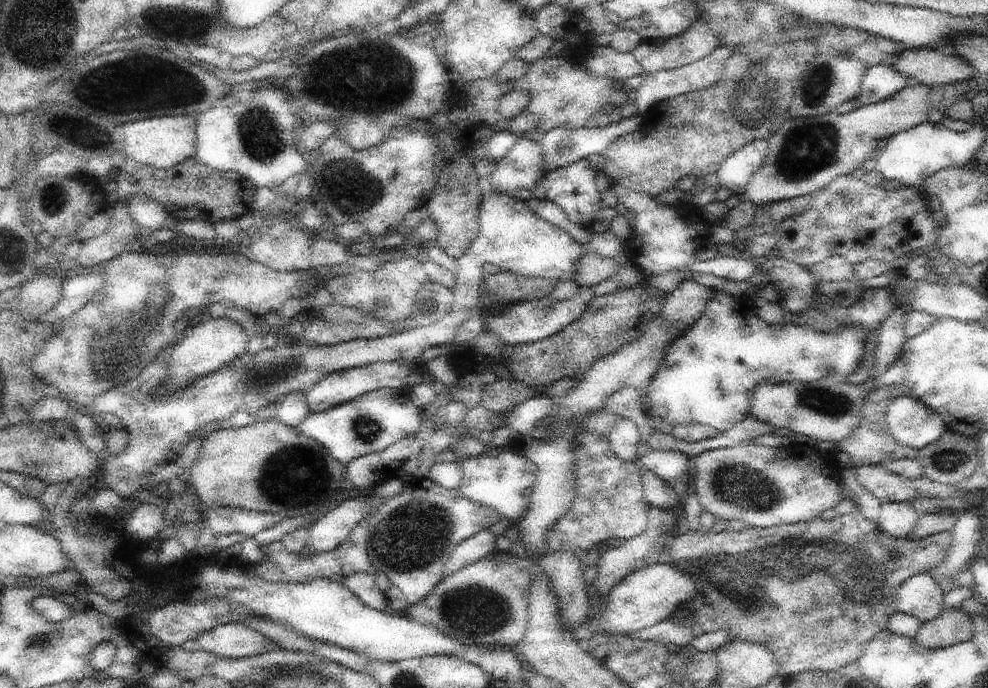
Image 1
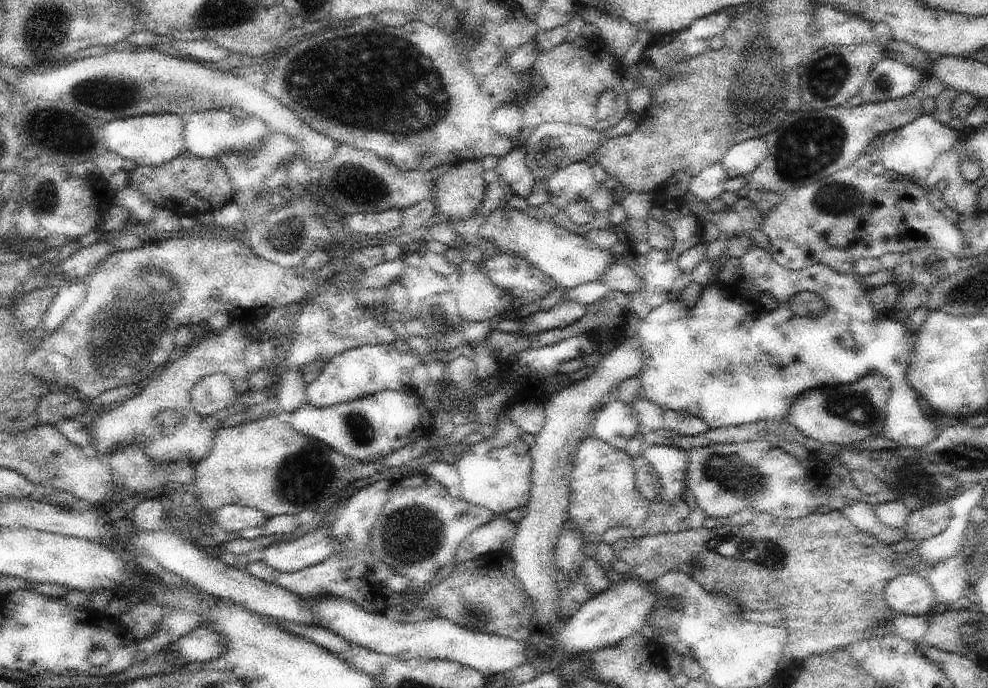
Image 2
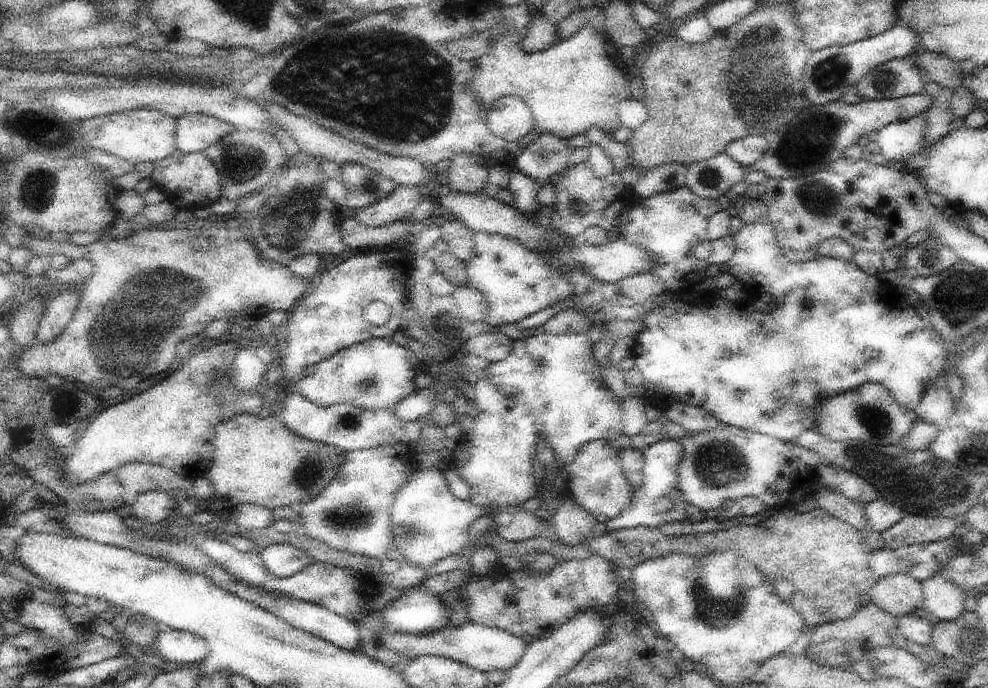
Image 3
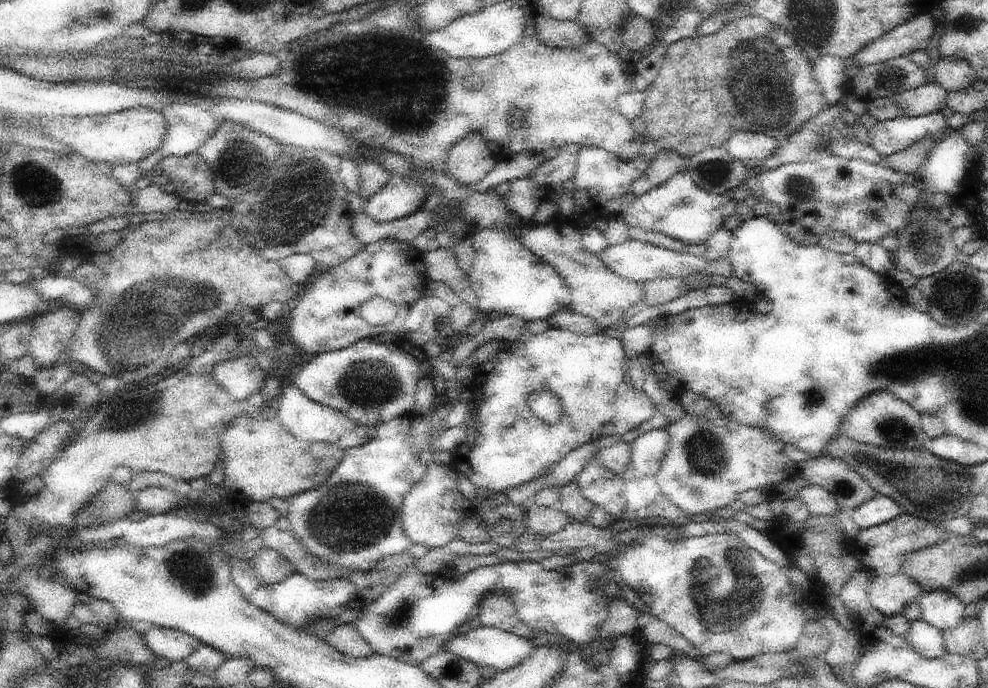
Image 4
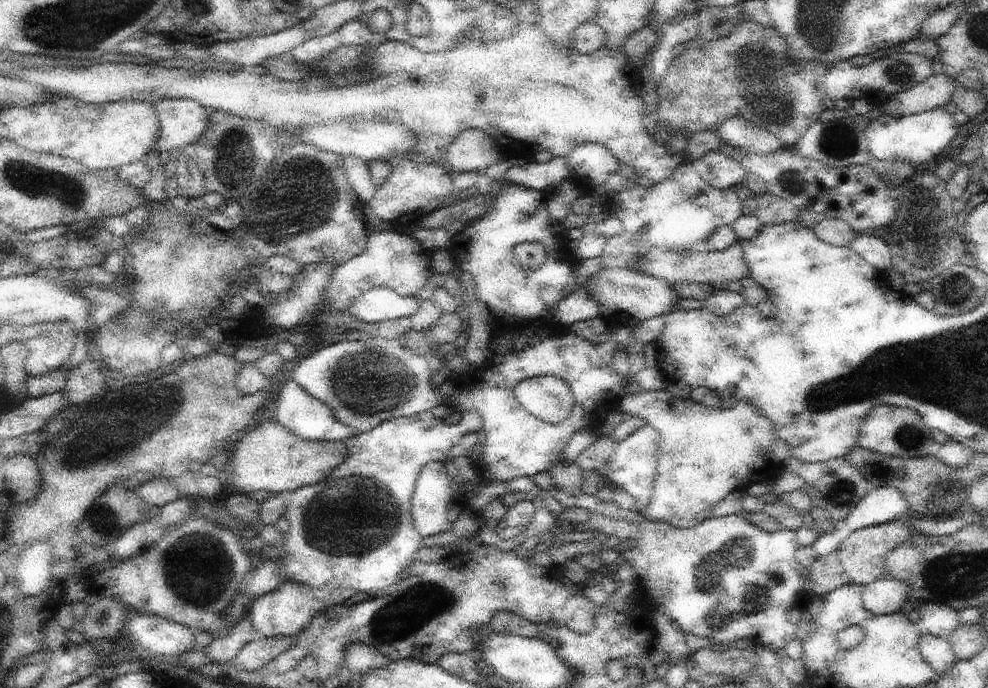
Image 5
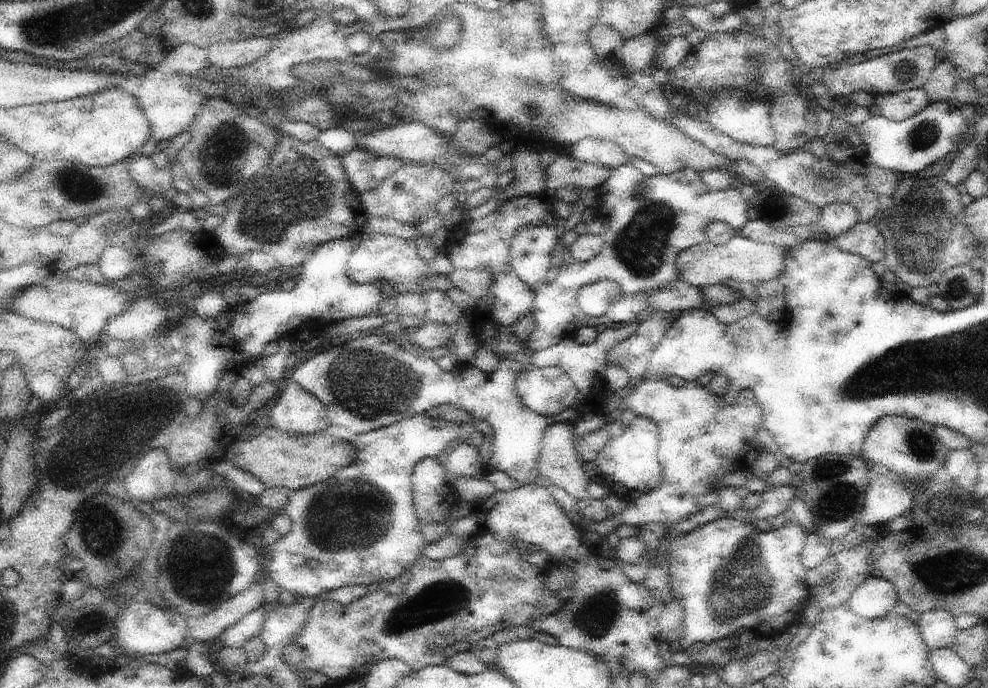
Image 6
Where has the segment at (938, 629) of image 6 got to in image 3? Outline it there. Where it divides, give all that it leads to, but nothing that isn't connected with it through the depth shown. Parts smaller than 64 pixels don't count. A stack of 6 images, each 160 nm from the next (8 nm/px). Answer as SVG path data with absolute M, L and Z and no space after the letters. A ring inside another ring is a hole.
M936 573L927 578L923 582L923 591L923 608L934 616L934 623L957 619L965 610L966 593L943 574Z

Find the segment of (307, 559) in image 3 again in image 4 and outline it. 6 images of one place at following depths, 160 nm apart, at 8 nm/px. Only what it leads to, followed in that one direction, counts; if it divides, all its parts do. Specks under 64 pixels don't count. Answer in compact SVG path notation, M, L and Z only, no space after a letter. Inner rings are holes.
M266 546L251 554L251 559L259 579L269 585L282 582L295 573L294 566L285 556Z

